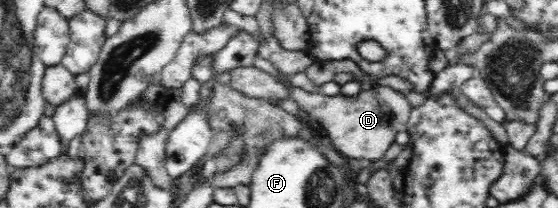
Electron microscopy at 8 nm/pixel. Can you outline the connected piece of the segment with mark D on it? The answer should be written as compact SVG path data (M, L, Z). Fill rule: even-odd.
M289 86L289 98L295 100L302 110L320 122L328 132L332 146L346 158L366 158L368 161L382 159L398 132L407 130L407 122L413 107L405 94L387 86L378 86L358 92L356 96L326 96L306 92L300 87Z

